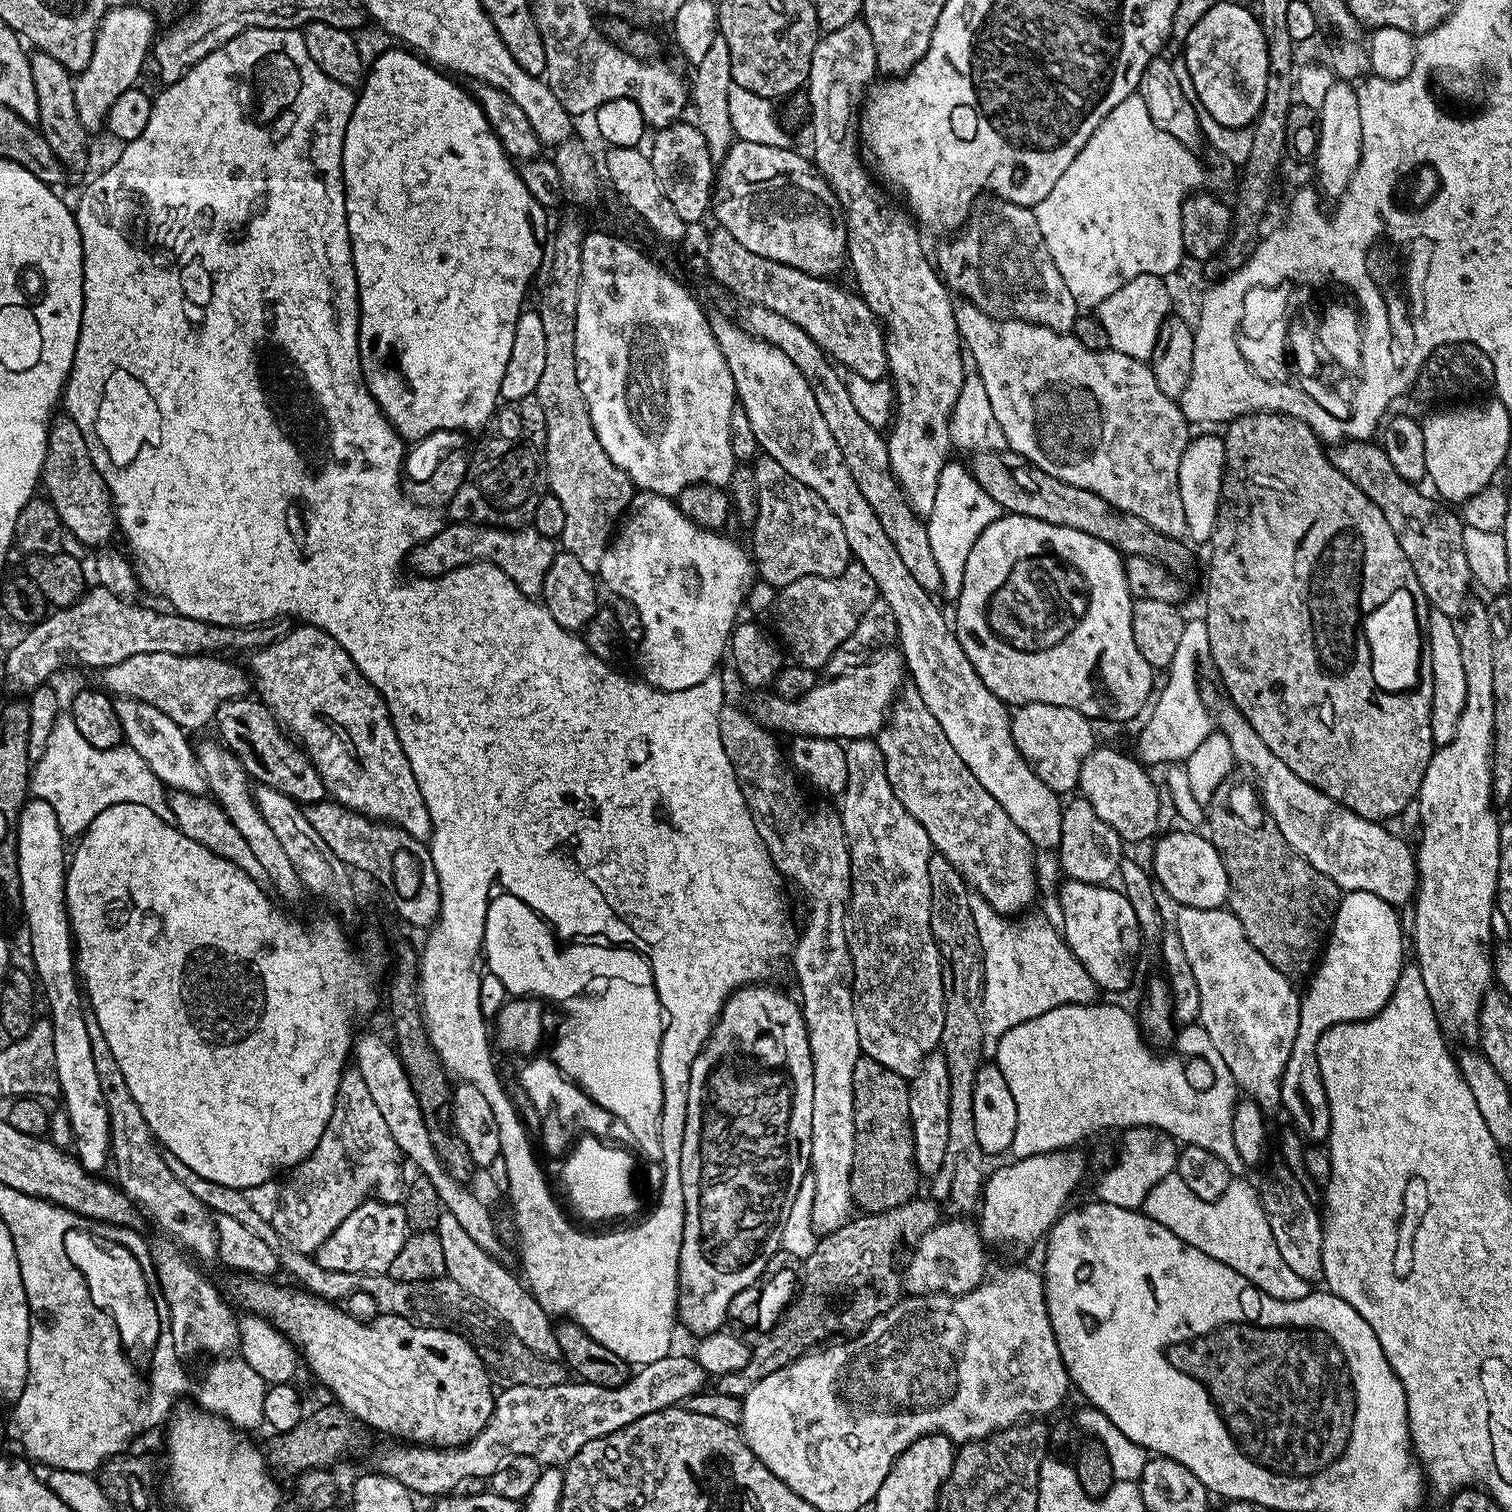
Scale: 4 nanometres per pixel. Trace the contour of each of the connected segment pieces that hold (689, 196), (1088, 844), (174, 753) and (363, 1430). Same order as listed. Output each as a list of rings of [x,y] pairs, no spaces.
[[[677,122],[659,129],[652,140],[652,152],[650,159],[654,166],[654,178],[658,178],[658,186],[662,186],[662,194],[670,198],[670,203],[674,205],[674,211],[678,213],[678,218],[684,220],[685,225],[692,226],[695,220],[703,218],[704,214],[709,213],[710,205],[714,200],[714,161],[706,146],[706,138],[695,126],[695,123]]]
[[[1077,798],[1063,805],[1062,826],[1060,827],[1060,868],[1069,880],[1077,880],[1086,884],[1107,885],[1108,880],[1117,875],[1122,863],[1120,848],[1122,841],[1118,833],[1106,822],[1100,820],[1088,800]]]
[[[120,698],[115,701],[114,707],[118,714],[118,722],[124,731],[124,740],[127,747],[133,748],[142,757],[142,762],[154,770],[160,783],[167,789],[177,792],[191,792],[200,794],[205,791],[205,779],[193,745],[188,745],[185,729],[180,728],[162,710],[150,706],[141,700]]]
[[[329,1402],[325,1408],[316,1408],[307,1413],[303,1420],[294,1426],[292,1432],[281,1432],[273,1435],[266,1447],[266,1459],[277,1473],[293,1472],[299,1474],[310,1468],[332,1466],[335,1460],[343,1456],[352,1456],[363,1450],[368,1442],[369,1429],[356,1417],[344,1411],[339,1404]]]

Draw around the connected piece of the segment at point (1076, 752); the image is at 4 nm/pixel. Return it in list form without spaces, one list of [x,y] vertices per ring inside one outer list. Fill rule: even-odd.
[[[1025,704],[1017,712],[1012,716],[1012,737],[1038,778],[1057,794],[1075,789],[1082,764],[1098,747],[1093,721],[1078,710],[1053,704]]]

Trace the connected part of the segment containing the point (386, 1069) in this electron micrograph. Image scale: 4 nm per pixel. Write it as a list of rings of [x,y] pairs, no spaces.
[[[368,1032],[353,1041],[352,1060],[354,1066],[359,1070],[362,1078],[365,1079],[369,1093],[377,1103],[390,1134],[398,1146],[403,1157],[408,1159],[418,1168],[421,1175],[434,1186],[441,1200],[443,1209],[454,1214],[461,1227],[465,1228],[466,1234],[478,1246],[482,1247],[488,1254],[494,1257],[501,1257],[502,1240],[496,1228],[496,1222],[492,1216],[491,1207],[481,1204],[471,1192],[471,1187],[461,1180],[450,1178],[442,1166],[437,1152],[434,1150],[430,1134],[427,1133],[425,1118],[418,1104],[417,1096],[413,1092],[413,1086],[405,1072],[404,1064],[397,1055],[395,1047],[388,1043],[378,1034]]]

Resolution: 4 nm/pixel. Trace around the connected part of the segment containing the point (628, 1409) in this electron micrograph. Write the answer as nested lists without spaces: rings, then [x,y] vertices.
[[[671,1352],[663,1356],[657,1362],[641,1365],[624,1383],[618,1388],[606,1386],[594,1386],[583,1382],[565,1382],[554,1386],[522,1386],[521,1384],[508,1384],[504,1389],[496,1392],[496,1405],[486,1422],[486,1426],[473,1440],[458,1448],[438,1448],[435,1446],[407,1446],[397,1444],[390,1447],[386,1444],[372,1456],[371,1466],[377,1473],[397,1479],[402,1486],[420,1496],[432,1496],[440,1498],[445,1494],[452,1494],[459,1484],[464,1484],[468,1476],[472,1480],[483,1481],[493,1476],[498,1466],[508,1456],[525,1456],[534,1458],[541,1466],[566,1466],[594,1438],[602,1438],[614,1430],[624,1429],[631,1422],[646,1414],[658,1413],[662,1409],[677,1407],[694,1393],[703,1391],[708,1382],[707,1372],[702,1368],[693,1355],[678,1354]]]

